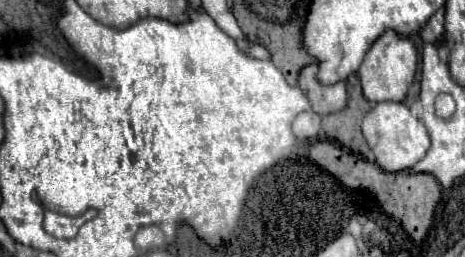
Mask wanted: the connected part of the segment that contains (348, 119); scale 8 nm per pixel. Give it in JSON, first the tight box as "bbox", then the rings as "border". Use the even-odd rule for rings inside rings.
{"bbox":[323,95,371,159],"border":[[[349,95],[349,105],[343,111],[323,117],[323,129],[325,129],[327,137],[335,139],[341,145],[345,145],[347,149],[371,159],[371,149],[359,129],[361,121],[369,109],[371,109],[371,103],[367,99]]]}

